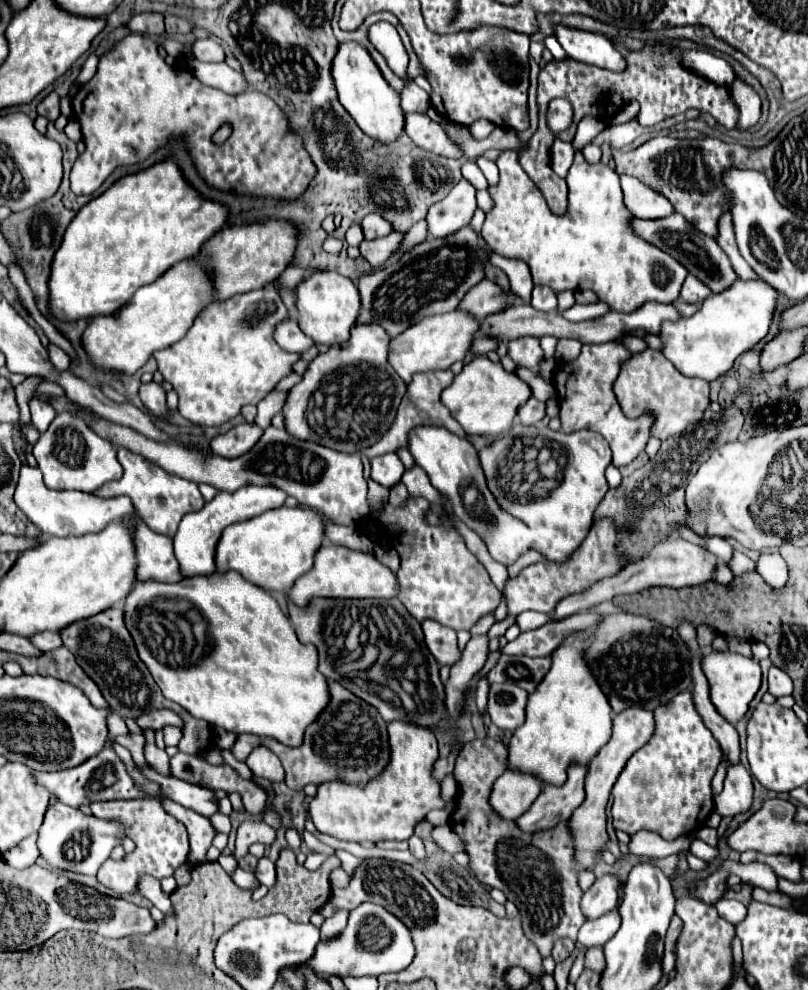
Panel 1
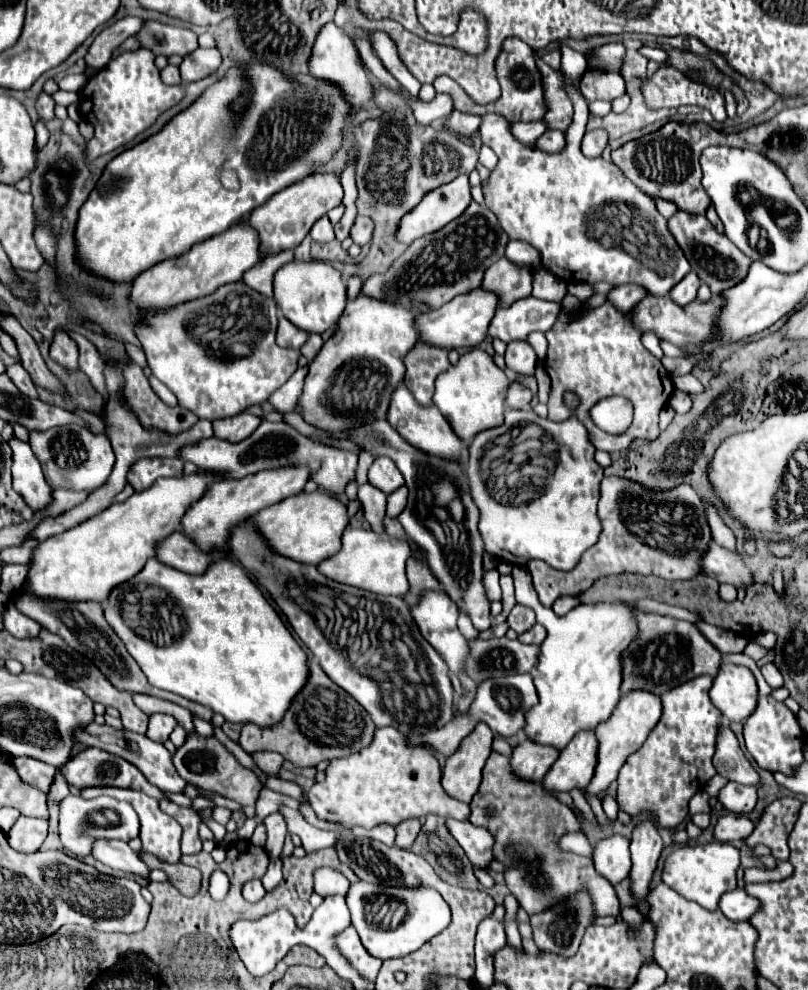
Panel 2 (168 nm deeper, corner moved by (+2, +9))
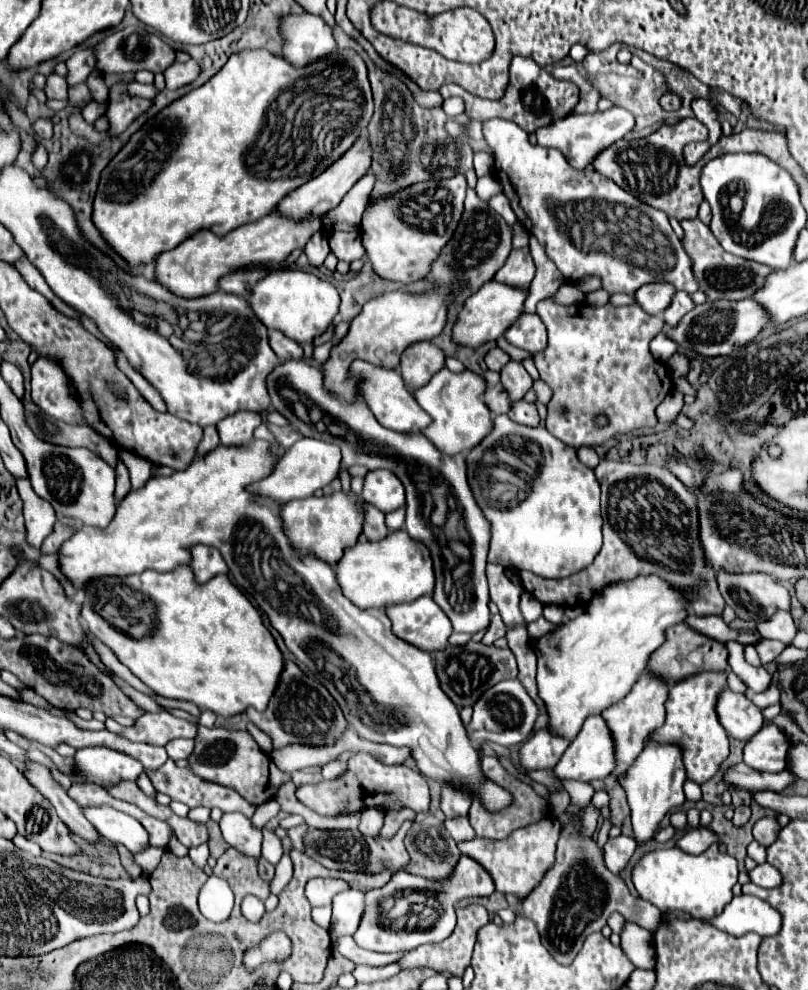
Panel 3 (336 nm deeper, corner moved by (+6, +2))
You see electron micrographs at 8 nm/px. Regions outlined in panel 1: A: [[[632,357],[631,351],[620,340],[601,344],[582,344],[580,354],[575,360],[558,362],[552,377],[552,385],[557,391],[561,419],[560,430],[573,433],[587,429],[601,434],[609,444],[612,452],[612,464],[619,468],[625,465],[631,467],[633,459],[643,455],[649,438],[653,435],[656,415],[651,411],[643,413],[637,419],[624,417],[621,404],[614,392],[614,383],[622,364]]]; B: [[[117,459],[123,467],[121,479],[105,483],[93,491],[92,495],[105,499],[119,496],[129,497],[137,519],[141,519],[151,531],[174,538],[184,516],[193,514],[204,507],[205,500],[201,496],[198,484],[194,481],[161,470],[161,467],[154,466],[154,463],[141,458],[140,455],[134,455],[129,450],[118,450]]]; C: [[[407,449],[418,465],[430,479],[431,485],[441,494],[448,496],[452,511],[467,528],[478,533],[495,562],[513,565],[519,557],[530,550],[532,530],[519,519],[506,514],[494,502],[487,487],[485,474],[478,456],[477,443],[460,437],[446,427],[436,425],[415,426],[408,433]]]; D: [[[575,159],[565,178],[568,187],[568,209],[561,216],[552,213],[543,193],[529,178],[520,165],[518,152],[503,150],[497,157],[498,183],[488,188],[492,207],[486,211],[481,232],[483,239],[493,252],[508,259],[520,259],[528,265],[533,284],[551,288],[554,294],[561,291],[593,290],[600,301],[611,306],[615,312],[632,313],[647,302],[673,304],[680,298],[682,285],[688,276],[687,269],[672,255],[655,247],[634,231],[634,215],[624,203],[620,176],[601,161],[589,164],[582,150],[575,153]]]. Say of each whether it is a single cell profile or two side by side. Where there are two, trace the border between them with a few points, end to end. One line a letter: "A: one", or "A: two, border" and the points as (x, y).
A: one
B: one
C: one
D: one

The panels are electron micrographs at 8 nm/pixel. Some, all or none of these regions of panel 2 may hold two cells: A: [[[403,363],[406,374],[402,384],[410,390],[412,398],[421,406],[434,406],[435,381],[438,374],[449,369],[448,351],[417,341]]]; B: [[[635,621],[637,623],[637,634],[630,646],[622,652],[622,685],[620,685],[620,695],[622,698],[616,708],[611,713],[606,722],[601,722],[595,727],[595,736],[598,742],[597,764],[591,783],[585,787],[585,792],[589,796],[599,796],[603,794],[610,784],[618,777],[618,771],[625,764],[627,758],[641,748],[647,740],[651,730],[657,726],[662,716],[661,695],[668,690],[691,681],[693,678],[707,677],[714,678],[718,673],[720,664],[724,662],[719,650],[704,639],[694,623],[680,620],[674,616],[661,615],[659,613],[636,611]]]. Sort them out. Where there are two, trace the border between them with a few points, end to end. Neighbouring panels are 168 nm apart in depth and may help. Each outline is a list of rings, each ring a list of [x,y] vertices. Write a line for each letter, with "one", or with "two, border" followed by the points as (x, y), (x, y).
A: one
B: two, border (622, 695), (635, 689), (642, 689), (660, 696)

